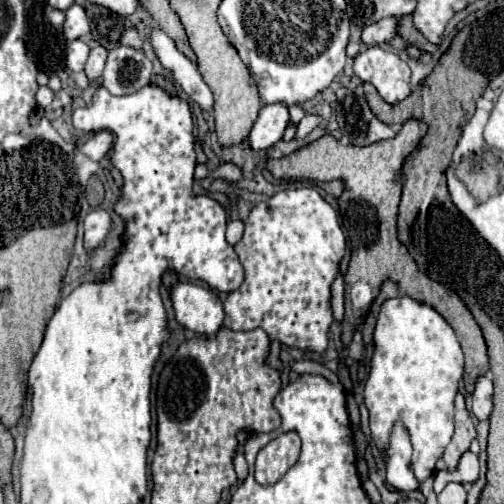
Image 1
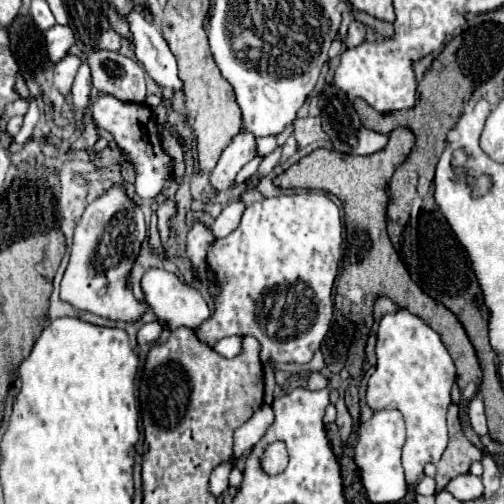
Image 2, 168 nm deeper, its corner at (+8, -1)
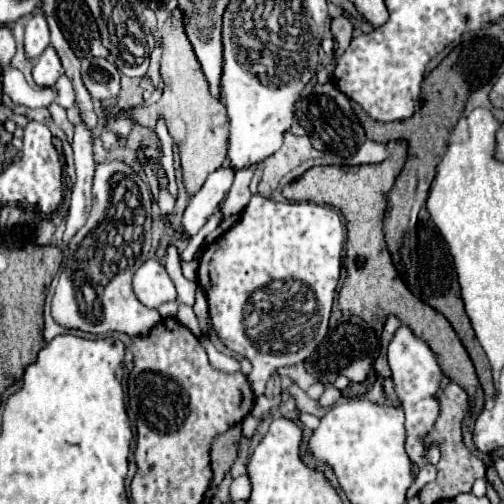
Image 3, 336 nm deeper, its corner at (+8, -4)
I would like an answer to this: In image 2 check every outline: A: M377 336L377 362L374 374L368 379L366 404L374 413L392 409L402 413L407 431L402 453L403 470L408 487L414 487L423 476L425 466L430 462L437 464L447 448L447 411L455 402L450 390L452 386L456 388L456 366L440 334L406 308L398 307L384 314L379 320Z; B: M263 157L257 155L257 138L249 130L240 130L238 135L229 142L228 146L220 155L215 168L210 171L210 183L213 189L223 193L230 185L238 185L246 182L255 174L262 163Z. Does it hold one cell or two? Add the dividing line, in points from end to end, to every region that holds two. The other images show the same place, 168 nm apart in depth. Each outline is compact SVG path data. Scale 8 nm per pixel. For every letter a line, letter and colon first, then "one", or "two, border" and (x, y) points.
A: one
B: two, border (256, 155), (236, 174), (233, 183)

